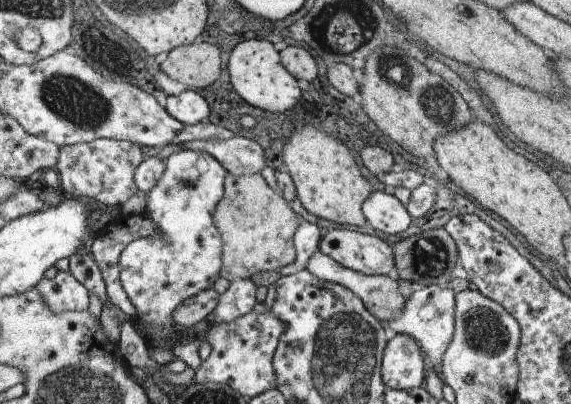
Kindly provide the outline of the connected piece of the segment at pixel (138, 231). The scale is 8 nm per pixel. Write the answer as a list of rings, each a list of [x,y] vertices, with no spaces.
[[[143,212],[134,214],[133,216],[116,216],[116,218],[110,220],[105,228],[93,238],[91,254],[102,274],[107,295],[109,296],[110,301],[124,313],[124,316],[131,316],[134,318],[136,316],[136,308],[134,308],[134,304],[130,302],[127,292],[124,290],[120,280],[119,260],[121,252],[130,244],[130,242],[137,238],[152,235],[160,236],[160,234],[163,234],[163,232],[159,232],[156,224],[148,218],[145,212]]]

